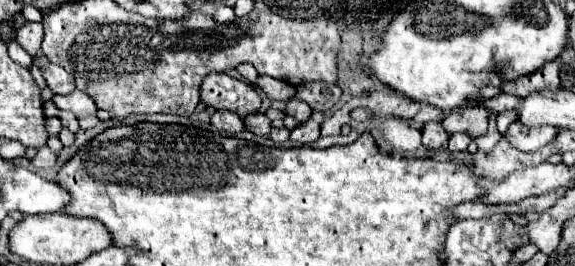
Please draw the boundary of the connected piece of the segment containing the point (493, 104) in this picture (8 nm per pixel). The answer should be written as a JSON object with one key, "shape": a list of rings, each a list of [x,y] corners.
{"shape":[[[497,94],[489,100],[481,100],[481,104],[493,112],[505,112],[505,110],[511,110],[511,108],[517,108],[521,106],[521,100],[513,98],[513,96],[507,96],[507,94]]]}

